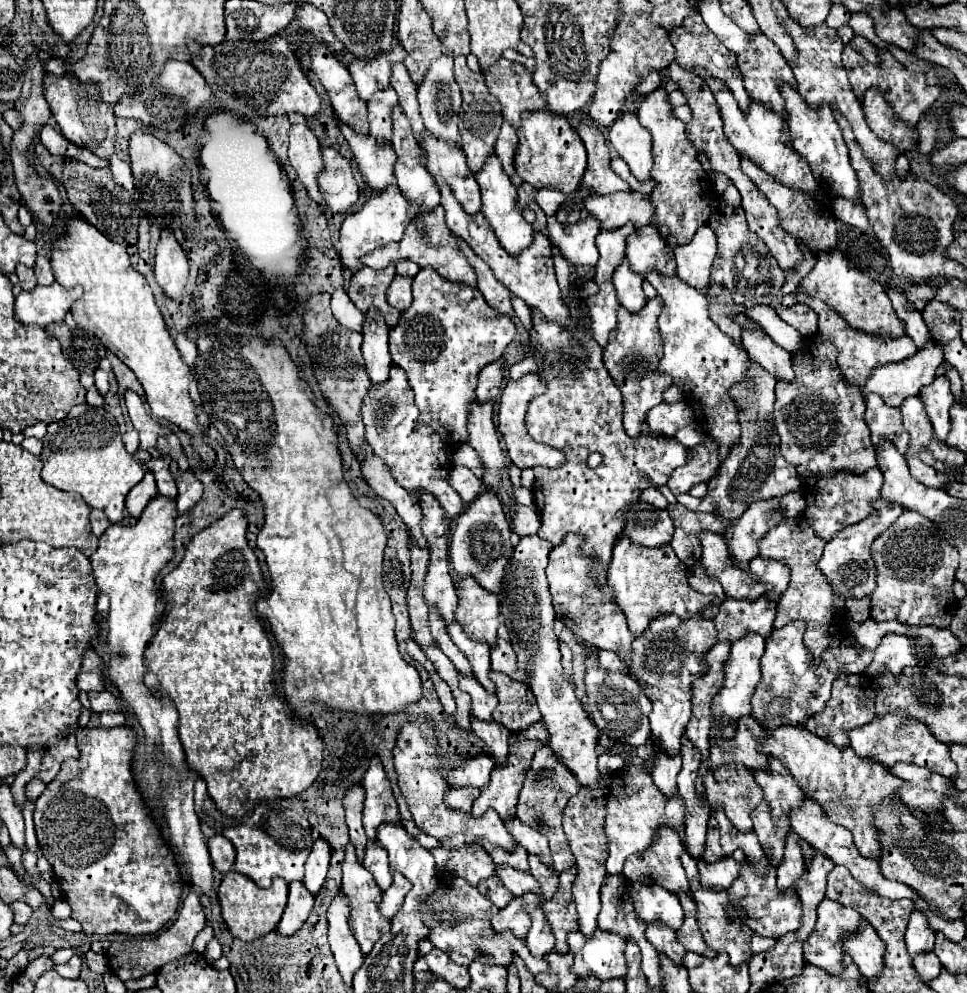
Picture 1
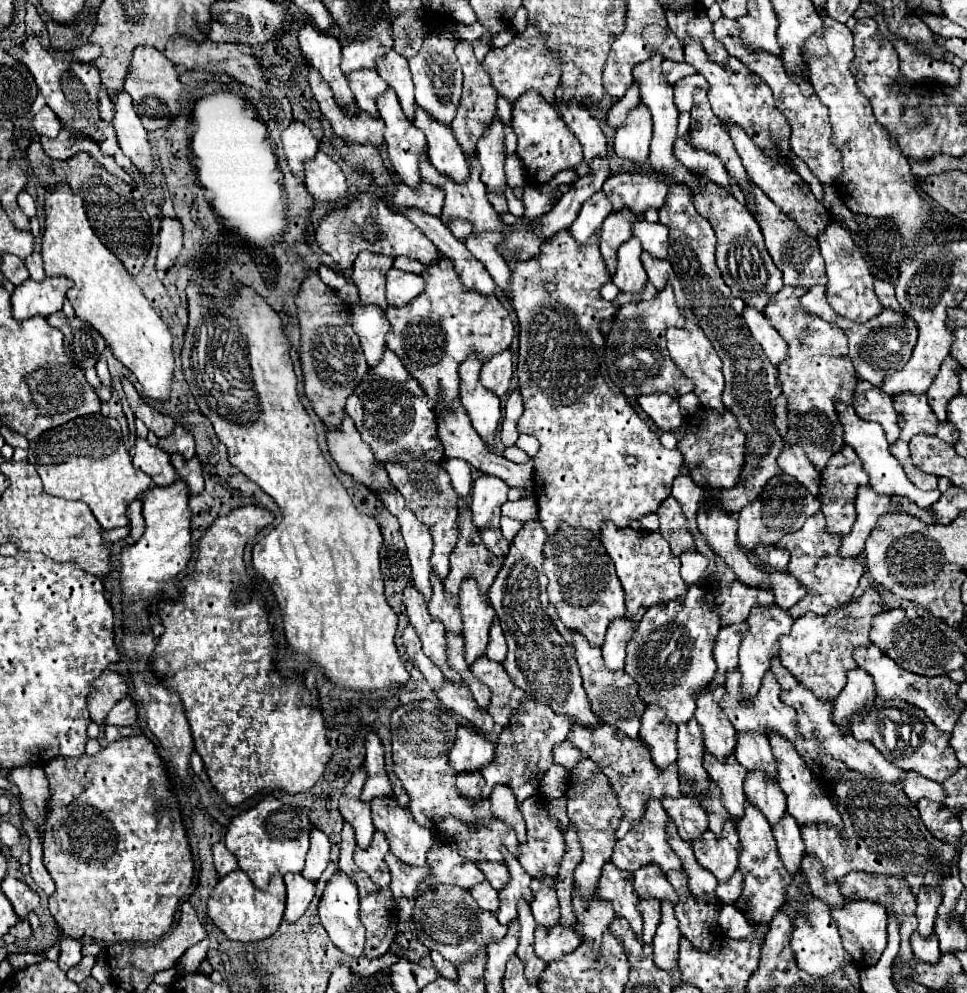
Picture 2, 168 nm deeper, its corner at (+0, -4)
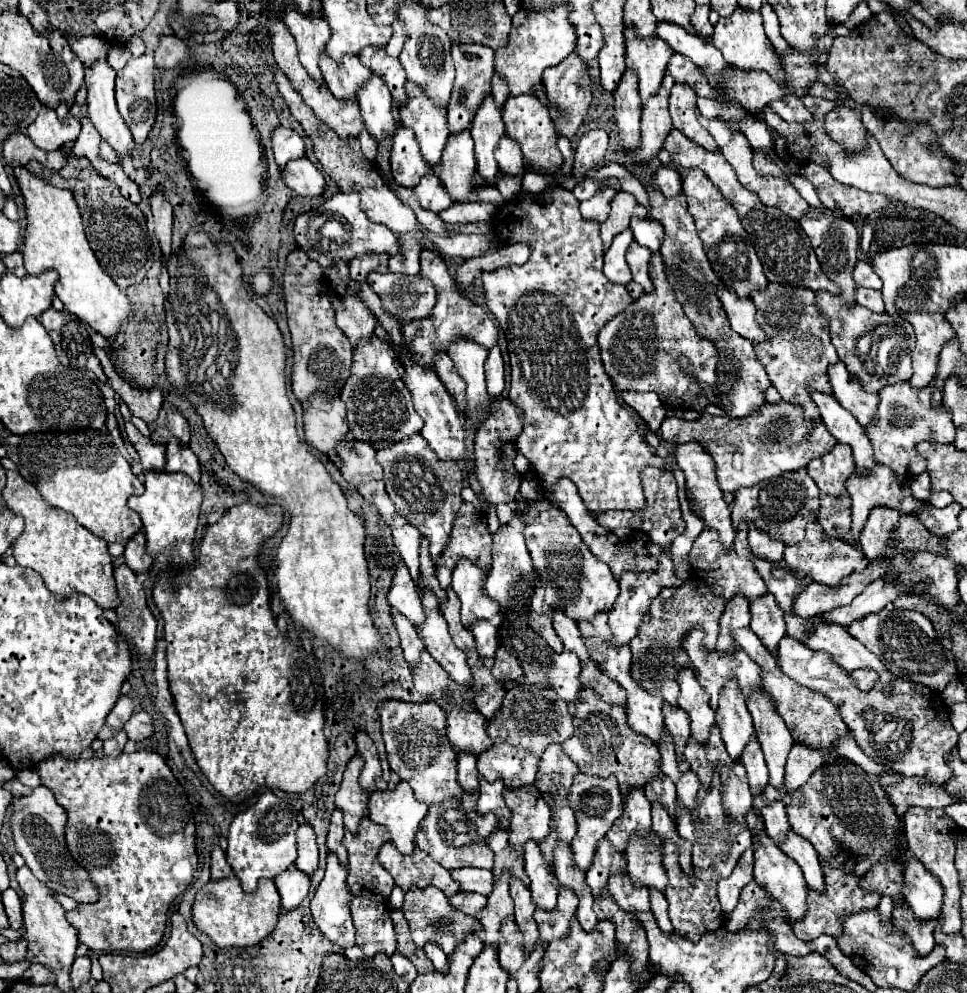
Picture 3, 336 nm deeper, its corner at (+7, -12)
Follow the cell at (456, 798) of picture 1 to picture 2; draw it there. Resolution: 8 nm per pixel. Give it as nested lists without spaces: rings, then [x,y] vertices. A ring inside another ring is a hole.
[[[465,771],[457,775],[457,789],[459,793],[463,793],[467,799],[477,801],[481,797],[481,789],[483,789],[483,777],[479,771]]]

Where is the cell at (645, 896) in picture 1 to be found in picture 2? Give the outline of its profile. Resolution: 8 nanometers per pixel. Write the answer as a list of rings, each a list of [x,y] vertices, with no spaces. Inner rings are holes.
[[[643,865],[633,873],[635,879],[635,891],[639,897],[659,897],[659,899],[669,899],[671,903],[677,901],[677,893],[671,887],[671,883],[667,881],[667,877],[663,875],[663,871],[659,869],[659,865]]]

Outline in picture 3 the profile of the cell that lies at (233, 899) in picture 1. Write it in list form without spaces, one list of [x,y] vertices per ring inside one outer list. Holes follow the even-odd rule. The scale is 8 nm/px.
[[[226,877],[220,881],[210,881],[196,895],[192,915],[194,925],[206,933],[216,947],[252,947],[268,937],[280,913],[280,897],[272,879],[264,879],[258,883],[256,893],[244,893],[240,881],[236,877]]]

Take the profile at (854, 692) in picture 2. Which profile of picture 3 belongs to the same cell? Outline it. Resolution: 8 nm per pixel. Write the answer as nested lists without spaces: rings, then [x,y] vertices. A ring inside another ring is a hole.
[[[858,669],[856,673],[850,673],[850,677],[854,679],[854,685],[862,691],[870,691],[874,687],[874,683],[878,681],[878,675],[870,669]]]

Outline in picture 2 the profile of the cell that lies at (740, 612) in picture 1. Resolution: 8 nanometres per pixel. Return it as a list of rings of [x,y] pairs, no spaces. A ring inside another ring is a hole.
[[[715,555],[715,573],[711,579],[711,589],[723,625],[741,623],[749,617],[749,611],[755,605],[769,607],[775,601],[771,589],[749,587],[741,583],[737,575],[731,569],[727,569],[727,563],[719,555]]]

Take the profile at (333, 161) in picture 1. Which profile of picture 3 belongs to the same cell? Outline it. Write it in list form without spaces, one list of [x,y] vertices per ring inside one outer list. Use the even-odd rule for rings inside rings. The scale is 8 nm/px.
[[[306,157],[290,161],[282,169],[284,183],[302,197],[318,197],[326,189],[326,179],[322,171],[316,169],[314,163],[310,163]]]

